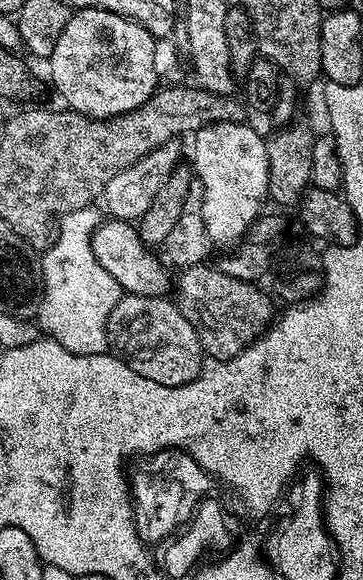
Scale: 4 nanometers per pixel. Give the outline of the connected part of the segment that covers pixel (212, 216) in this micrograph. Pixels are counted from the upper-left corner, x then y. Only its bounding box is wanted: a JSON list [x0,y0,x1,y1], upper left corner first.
[193,122,269,247]

